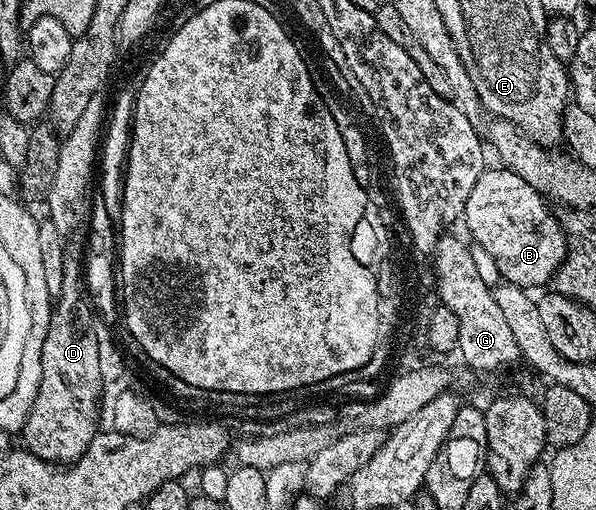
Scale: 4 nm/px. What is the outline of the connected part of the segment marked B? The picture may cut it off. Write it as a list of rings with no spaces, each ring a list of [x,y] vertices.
[[[484,170],[466,199],[463,224],[465,223],[466,229],[469,230],[468,238],[492,256],[504,282],[514,283],[517,287],[534,289],[533,287],[541,287],[544,283],[546,286],[552,280],[561,260],[565,258],[567,247],[557,221],[539,192],[533,188],[529,191],[505,191],[509,189],[509,185],[513,185],[516,176],[515,173],[505,170]]]

